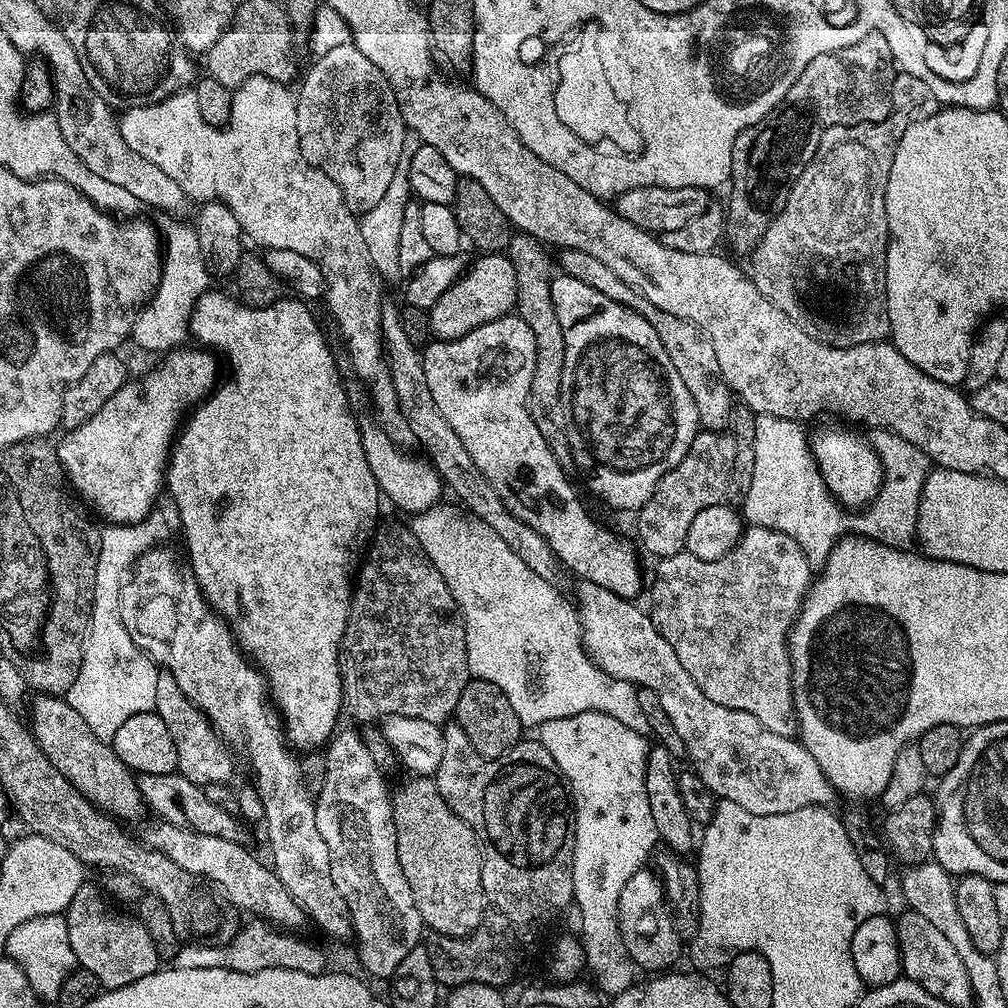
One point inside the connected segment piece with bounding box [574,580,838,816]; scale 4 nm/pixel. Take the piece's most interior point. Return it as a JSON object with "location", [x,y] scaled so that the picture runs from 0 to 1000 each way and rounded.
{"location":[735,755]}

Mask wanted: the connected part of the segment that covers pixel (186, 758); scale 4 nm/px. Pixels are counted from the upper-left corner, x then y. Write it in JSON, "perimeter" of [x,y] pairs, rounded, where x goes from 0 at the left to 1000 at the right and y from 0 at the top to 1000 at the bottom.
{"perimeter":[[[166,665],[157,666],[157,681],[153,684],[153,704],[161,712],[161,716],[165,716],[169,732],[173,732],[173,740],[177,744],[175,760],[179,769],[199,780],[226,778],[229,775],[230,754],[226,751],[227,743],[223,735],[203,712],[198,701],[188,692],[185,692],[181,685],[177,685],[177,677],[173,677]]]}

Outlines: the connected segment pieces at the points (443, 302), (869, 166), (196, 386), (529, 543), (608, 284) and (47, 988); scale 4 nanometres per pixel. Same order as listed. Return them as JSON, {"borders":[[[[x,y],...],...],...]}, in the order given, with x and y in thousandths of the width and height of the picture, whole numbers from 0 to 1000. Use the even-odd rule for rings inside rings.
{"borders":[[[[486,250],[476,252],[471,255],[473,258],[463,263],[459,272],[431,300],[429,306],[424,307],[425,311],[425,328],[434,337],[453,337],[466,327],[474,327],[474,323],[482,323],[482,319],[490,319],[494,315],[505,313],[512,305],[512,293],[514,292],[514,276],[510,272],[508,258],[500,250]]],[[[898,70],[890,73],[885,86],[885,111],[883,114],[870,123],[844,123],[843,125],[820,127],[813,134],[813,140],[806,159],[796,169],[796,173],[790,178],[789,183],[783,187],[780,204],[772,212],[772,216],[768,216],[768,220],[764,220],[760,232],[746,247],[744,276],[748,280],[748,284],[757,294],[764,296],[764,300],[768,300],[768,304],[772,304],[772,308],[776,308],[776,312],[780,312],[780,315],[784,315],[784,319],[788,319],[797,329],[804,331],[804,335],[812,335],[812,339],[826,341],[828,345],[842,345],[845,341],[871,341],[882,336],[883,319],[881,318],[881,297],[879,296],[879,248],[881,247],[879,181],[883,177],[883,164],[887,162],[887,149],[891,149],[891,141],[895,137],[895,133],[899,133],[906,118],[914,115],[926,115],[933,110],[934,106],[933,100],[927,97],[927,89],[923,89],[923,85],[919,85],[919,81],[915,81],[915,77],[907,77],[907,73]]],[[[187,344],[173,345],[166,350],[160,356],[163,358],[144,375],[143,381],[134,375],[128,376],[113,391],[113,395],[109,395],[109,399],[105,399],[105,403],[101,403],[101,407],[93,411],[93,415],[81,419],[76,425],[66,426],[60,440],[55,441],[66,479],[96,513],[104,512],[107,520],[132,520],[152,507],[154,500],[151,499],[165,480],[167,449],[171,447],[177,426],[184,416],[185,406],[197,401],[215,384],[215,354],[201,344]]],[[[382,301],[378,305],[377,330],[381,340],[381,360],[385,362],[387,379],[391,379],[391,391],[395,395],[397,409],[407,423],[410,438],[421,443],[420,451],[425,459],[433,465],[437,475],[440,477],[443,487],[449,488],[465,504],[463,507],[471,515],[486,522],[486,526],[490,526],[490,530],[494,530],[494,534],[498,534],[498,538],[502,538],[502,542],[506,542],[506,546],[510,546],[510,550],[514,550],[514,554],[518,554],[518,558],[522,558],[522,562],[526,562],[526,565],[530,565],[530,569],[535,569],[538,573],[549,577],[555,576],[558,561],[556,555],[550,550],[550,546],[542,538],[542,534],[538,534],[538,530],[534,530],[534,526],[522,522],[522,518],[515,516],[502,503],[496,491],[490,486],[490,482],[486,482],[486,478],[482,478],[478,466],[474,466],[474,462],[470,462],[470,454],[466,454],[466,450],[462,450],[462,442],[458,442],[458,438],[454,438],[454,431],[450,431],[450,427],[446,427],[446,419],[442,419],[442,415],[438,415],[438,410],[435,408],[435,403],[431,403],[431,395],[427,392],[427,383],[423,383],[418,346],[409,341],[407,335],[403,335],[403,326],[399,324],[397,306],[394,303]]],[[[562,246],[555,254],[554,266],[559,273],[573,276],[573,280],[581,280],[581,284],[589,284],[593,292],[601,292],[601,296],[637,312],[641,319],[649,323],[653,335],[657,335],[657,343],[661,343],[661,351],[665,351],[665,359],[669,359],[669,367],[673,367],[681,387],[685,387],[685,395],[688,395],[688,407],[692,407],[695,426],[703,429],[719,428],[726,416],[728,394],[720,375],[716,375],[716,366],[712,363],[711,353],[708,352],[708,343],[704,343],[698,330],[685,319],[669,315],[669,312],[661,312],[661,308],[653,308],[649,300],[641,300],[641,296],[637,296],[624,282],[617,280],[617,276],[613,276],[613,272],[605,268],[605,264],[597,264],[597,260],[593,260],[593,256],[586,252],[577,252],[577,248]]],[[[63,908],[39,909],[22,915],[10,927],[6,941],[7,951],[22,958],[22,966],[30,973],[34,986],[45,994],[55,994],[58,982],[62,982],[62,974],[76,959],[73,942],[69,942],[69,927]]]]}

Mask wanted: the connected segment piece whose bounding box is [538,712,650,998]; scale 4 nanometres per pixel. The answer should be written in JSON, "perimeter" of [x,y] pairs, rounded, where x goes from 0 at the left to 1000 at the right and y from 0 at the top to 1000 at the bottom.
{"perimeter":[[[582,706],[581,708],[573,708],[565,712],[550,712],[543,714],[541,718],[535,719],[534,733],[538,740],[542,740],[542,744],[546,744],[546,752],[550,752],[550,756],[554,756],[554,764],[560,771],[565,783],[565,797],[569,807],[569,832],[567,835],[567,870],[569,871],[569,883],[567,891],[569,901],[575,904],[575,925],[573,924],[573,932],[575,938],[579,940],[579,954],[582,963],[587,963],[586,971],[589,973],[590,979],[594,980],[600,989],[606,990],[617,986],[633,972],[633,961],[631,956],[625,950],[625,946],[621,942],[621,938],[617,935],[617,927],[613,919],[613,891],[617,887],[617,879],[621,879],[621,875],[625,872],[625,867],[629,867],[633,862],[640,860],[641,849],[639,853],[639,817],[641,821],[641,812],[645,811],[645,792],[641,792],[641,780],[639,779],[639,760],[643,754],[644,735],[638,730],[634,730],[629,724],[625,724],[625,720],[617,720],[617,716],[613,716],[613,712],[605,712],[605,708],[593,708],[592,706]]]}

